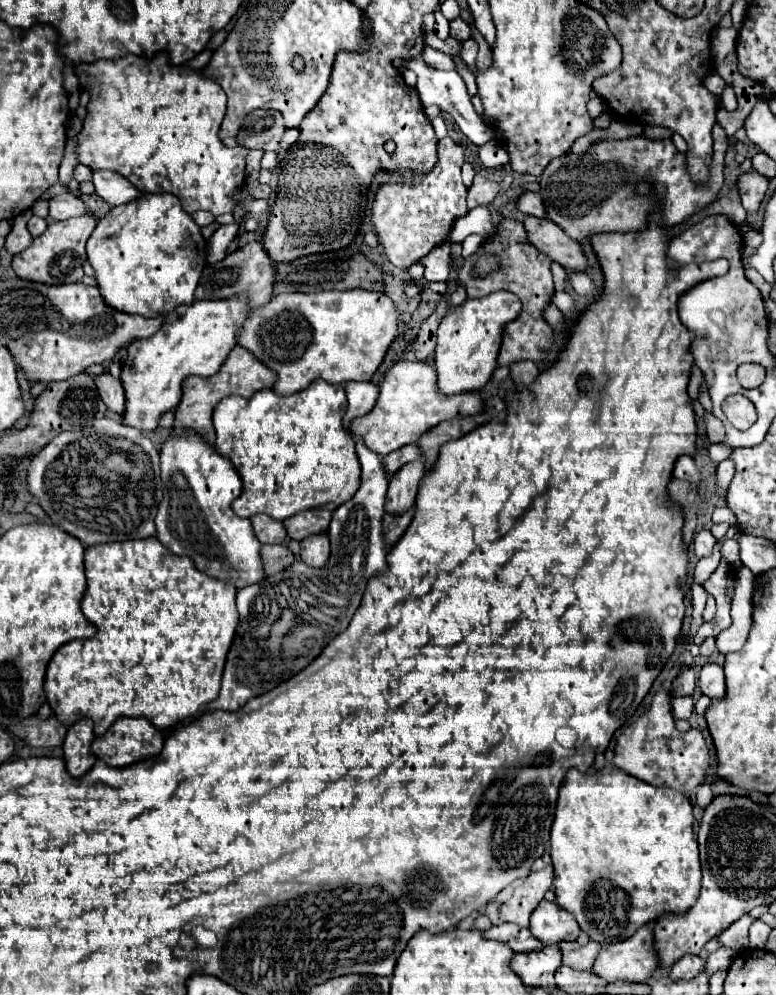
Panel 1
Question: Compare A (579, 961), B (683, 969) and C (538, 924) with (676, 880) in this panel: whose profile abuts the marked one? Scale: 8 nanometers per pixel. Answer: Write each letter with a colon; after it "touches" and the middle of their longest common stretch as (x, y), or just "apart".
A: touches (597, 941)
B: apart
C: touches (570, 913)

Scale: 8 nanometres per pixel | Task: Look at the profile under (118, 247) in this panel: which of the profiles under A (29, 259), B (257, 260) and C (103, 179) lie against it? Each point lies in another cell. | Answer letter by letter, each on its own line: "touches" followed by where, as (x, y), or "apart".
A: touches (88, 238)
B: touches (198, 282)
C: touches (127, 201)

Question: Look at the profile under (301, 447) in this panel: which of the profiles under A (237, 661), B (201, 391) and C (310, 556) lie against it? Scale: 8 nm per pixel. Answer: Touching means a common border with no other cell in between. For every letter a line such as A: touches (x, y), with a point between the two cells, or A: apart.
A: touches (359, 477)
B: touches (227, 397)
C: apart

